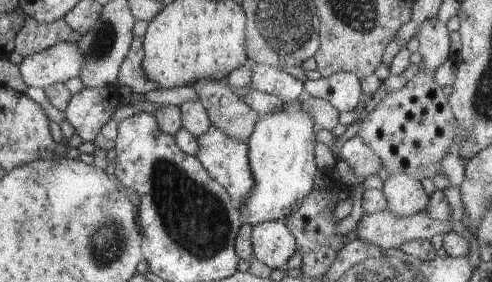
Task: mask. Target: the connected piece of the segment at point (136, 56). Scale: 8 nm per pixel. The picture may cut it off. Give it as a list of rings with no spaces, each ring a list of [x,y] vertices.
[[[134,38],[131,41],[126,59],[120,66],[116,84],[121,87],[129,87],[132,92],[144,95],[146,92],[155,90],[156,84],[149,80],[142,69],[143,43],[141,38]]]

